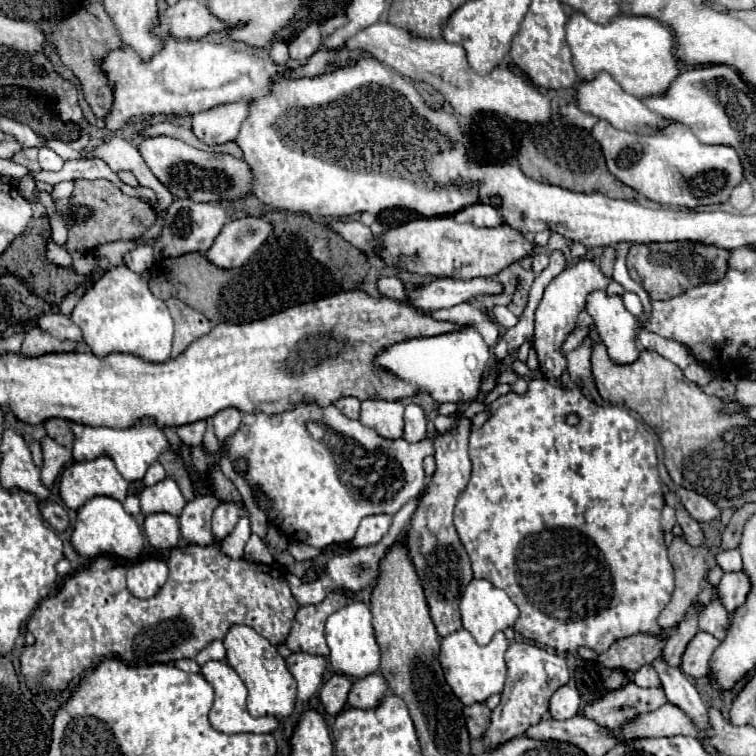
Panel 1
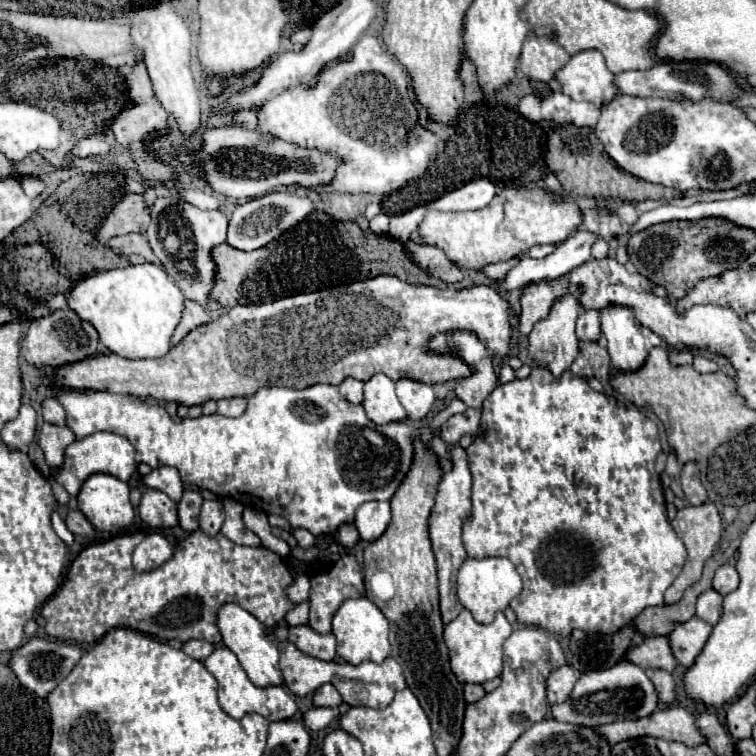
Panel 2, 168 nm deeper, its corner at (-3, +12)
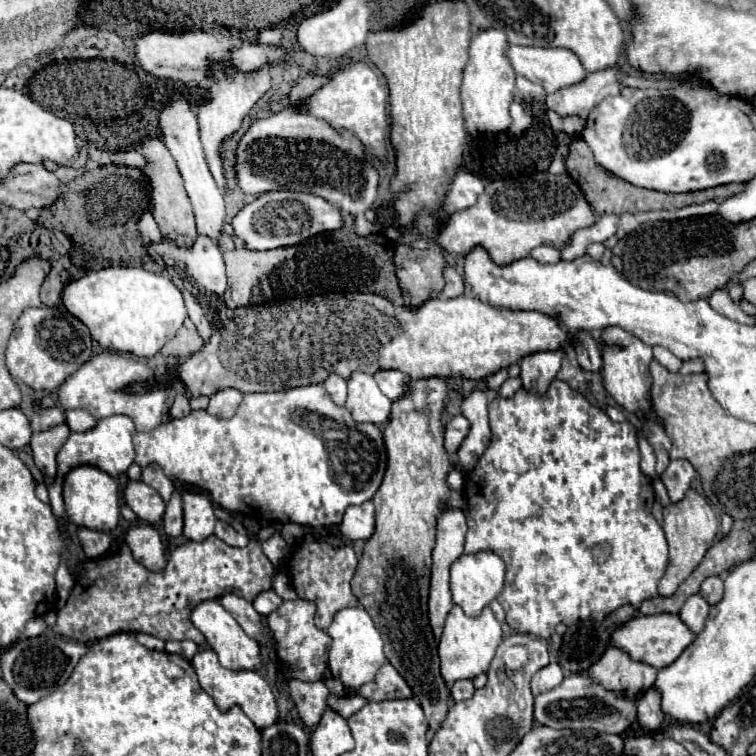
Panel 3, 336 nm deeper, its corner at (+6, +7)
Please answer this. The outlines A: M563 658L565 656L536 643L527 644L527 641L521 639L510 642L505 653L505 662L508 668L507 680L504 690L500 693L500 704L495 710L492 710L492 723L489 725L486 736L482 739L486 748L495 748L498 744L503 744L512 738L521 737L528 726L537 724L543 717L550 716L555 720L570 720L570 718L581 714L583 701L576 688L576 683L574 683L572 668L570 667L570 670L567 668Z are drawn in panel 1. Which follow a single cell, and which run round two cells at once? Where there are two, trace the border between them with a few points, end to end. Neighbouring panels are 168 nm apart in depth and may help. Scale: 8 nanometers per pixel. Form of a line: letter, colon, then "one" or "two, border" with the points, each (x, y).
A: two, border (572, 677), (550, 696), (547, 708), (548, 715)

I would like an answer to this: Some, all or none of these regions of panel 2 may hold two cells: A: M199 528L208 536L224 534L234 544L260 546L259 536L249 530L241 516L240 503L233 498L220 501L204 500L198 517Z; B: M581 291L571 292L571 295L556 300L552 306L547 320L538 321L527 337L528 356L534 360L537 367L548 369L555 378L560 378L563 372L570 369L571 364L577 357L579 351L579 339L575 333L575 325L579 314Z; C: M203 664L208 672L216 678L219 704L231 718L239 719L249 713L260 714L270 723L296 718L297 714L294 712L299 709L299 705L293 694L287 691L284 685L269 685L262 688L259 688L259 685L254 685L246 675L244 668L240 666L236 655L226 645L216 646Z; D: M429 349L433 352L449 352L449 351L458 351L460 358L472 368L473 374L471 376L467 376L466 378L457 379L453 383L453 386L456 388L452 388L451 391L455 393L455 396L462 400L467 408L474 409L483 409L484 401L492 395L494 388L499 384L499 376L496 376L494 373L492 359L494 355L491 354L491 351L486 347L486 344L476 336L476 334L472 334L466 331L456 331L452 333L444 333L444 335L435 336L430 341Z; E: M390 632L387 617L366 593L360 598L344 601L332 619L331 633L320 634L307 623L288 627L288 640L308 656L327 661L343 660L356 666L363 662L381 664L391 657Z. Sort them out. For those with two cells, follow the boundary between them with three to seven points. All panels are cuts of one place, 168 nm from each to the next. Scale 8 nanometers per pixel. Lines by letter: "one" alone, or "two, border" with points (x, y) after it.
A: two, border (221, 500), (224, 512), (221, 532)
B: one
C: one
D: one
E: two, border (331, 633), (336, 640), (336, 656), (338, 659)

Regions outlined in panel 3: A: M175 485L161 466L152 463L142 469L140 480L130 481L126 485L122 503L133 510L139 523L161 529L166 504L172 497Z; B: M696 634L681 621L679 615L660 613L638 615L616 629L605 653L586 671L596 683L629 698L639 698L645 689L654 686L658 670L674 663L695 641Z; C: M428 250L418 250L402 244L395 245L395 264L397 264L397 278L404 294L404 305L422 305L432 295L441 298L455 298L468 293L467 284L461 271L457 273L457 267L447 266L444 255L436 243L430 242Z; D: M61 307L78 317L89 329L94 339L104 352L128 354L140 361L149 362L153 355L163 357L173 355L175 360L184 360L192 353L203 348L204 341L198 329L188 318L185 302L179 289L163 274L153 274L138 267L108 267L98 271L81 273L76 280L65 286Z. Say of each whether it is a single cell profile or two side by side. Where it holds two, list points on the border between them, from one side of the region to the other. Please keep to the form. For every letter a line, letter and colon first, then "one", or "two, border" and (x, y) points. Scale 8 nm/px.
A: two, border (140, 480), (148, 484), (165, 504)
B: two, border (610, 646), (618, 646), (632, 658), (643, 660), (658, 669)
C: two, border (446, 266), (441, 272), (443, 283), (438, 294)
D: two, border (187, 317), (175, 334), (162, 346), (159, 355)

